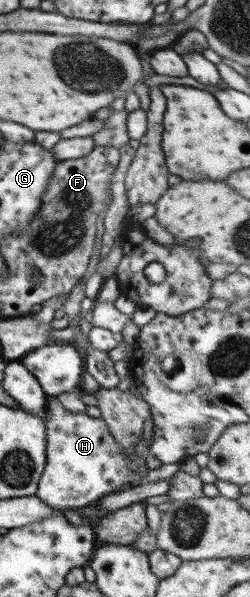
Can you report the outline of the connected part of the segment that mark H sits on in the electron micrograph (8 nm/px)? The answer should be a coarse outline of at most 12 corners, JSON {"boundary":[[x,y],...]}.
{"boundary":[[45,405],[45,464],[35,496],[67,510],[164,481],[137,478],[104,420]]}

